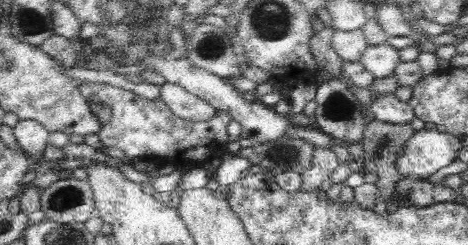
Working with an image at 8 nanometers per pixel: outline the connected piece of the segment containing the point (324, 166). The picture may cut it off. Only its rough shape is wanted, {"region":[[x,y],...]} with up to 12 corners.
{"region":[[315,148],[300,191],[315,191],[339,166],[329,148]]}

